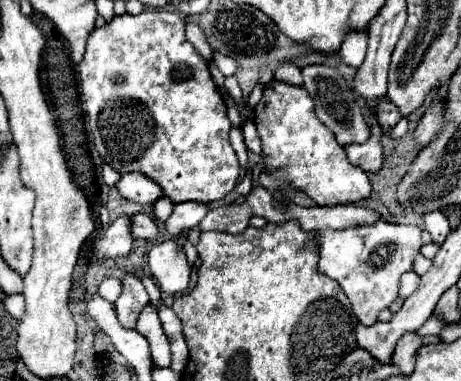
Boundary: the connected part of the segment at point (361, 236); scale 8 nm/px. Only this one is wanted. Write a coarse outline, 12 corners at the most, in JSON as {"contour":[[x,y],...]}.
{"contour":[[416,225],[314,235],[318,271],[372,325],[420,253]]}

